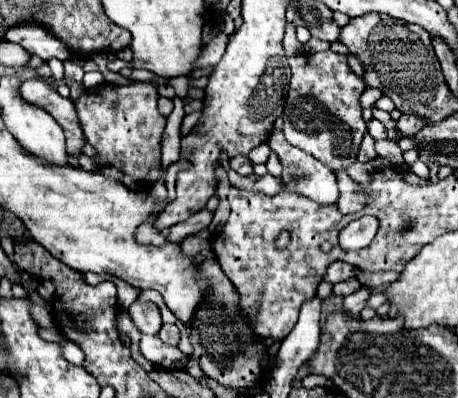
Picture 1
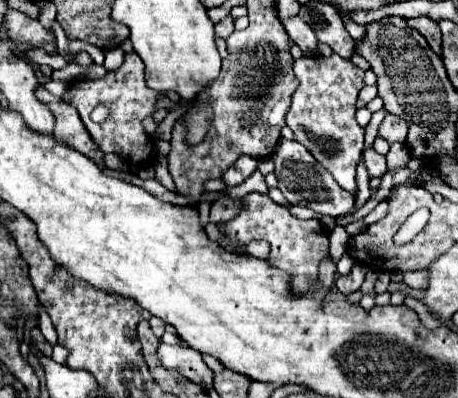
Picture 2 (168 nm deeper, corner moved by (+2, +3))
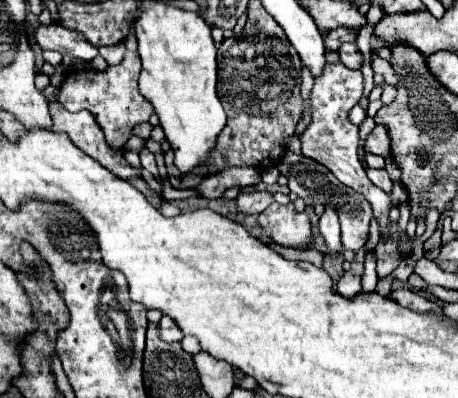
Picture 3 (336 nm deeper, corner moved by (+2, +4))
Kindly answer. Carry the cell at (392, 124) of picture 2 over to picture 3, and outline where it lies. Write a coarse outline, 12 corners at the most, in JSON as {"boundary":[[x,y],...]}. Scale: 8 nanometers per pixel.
{"boundary":[[377,125],[365,139],[363,149],[389,157],[389,133]]}

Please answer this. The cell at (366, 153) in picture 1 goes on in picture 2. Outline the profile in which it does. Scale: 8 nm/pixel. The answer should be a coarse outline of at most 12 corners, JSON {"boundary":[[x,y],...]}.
{"boundary":[[373,146],[363,150],[363,162],[371,178],[387,172],[385,156]]}

